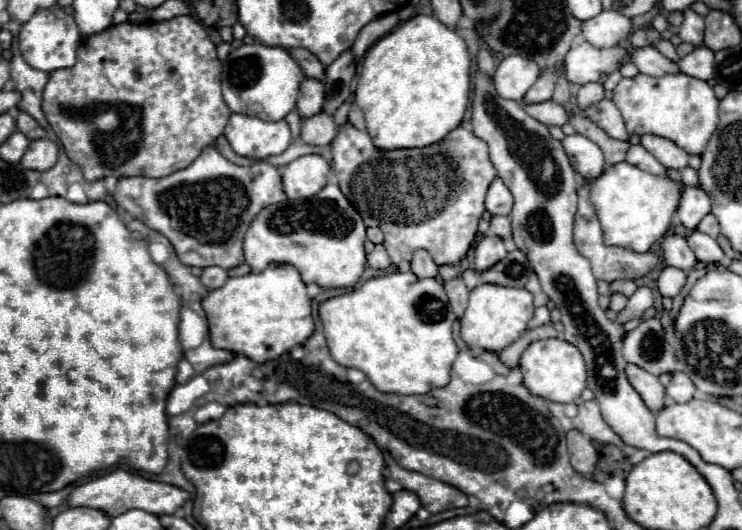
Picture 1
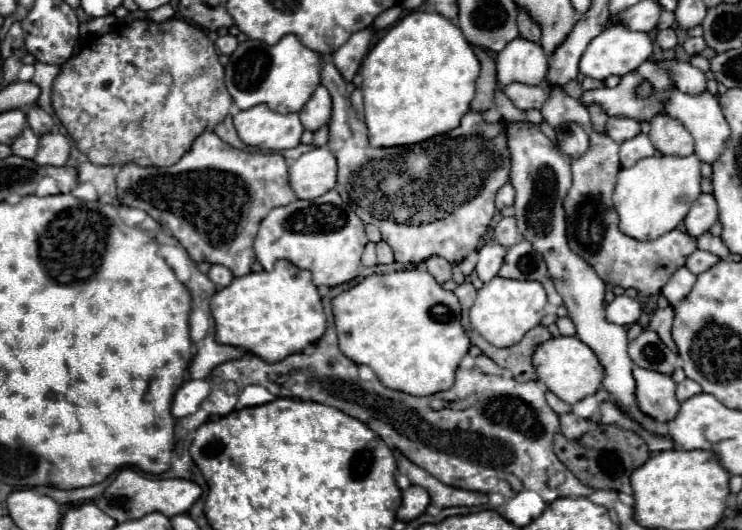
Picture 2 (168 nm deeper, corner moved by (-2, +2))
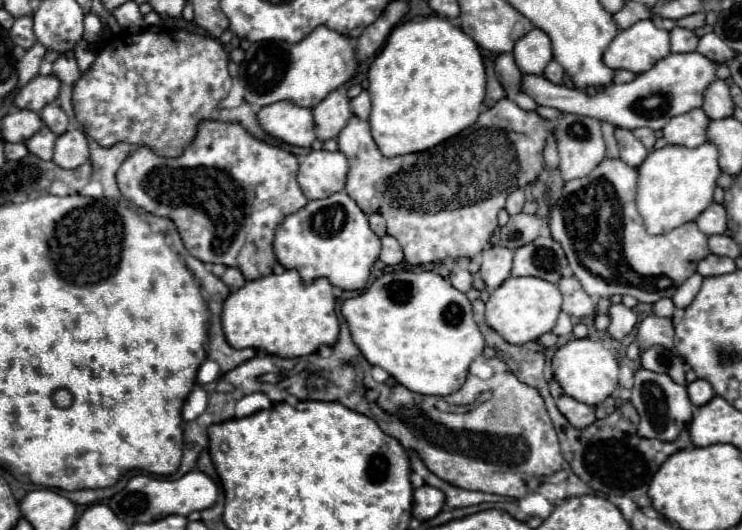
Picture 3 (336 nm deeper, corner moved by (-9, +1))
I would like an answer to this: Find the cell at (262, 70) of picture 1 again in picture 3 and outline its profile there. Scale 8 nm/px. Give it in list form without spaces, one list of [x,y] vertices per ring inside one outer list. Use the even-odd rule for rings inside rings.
[[[319,26],[297,44],[281,40],[253,42],[245,52],[245,60],[241,62],[239,82],[245,88],[245,100],[255,108],[263,108],[279,100],[293,100],[297,106],[313,108],[329,92],[337,90],[355,74],[357,74],[357,54],[353,40],[327,26]]]

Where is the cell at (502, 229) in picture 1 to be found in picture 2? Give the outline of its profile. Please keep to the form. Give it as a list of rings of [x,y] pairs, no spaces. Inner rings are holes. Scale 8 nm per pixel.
[[[504,217],[494,227],[494,241],[498,241],[504,247],[510,247],[510,245],[522,241],[522,235],[520,235],[520,231],[516,227],[516,219],[514,217]]]

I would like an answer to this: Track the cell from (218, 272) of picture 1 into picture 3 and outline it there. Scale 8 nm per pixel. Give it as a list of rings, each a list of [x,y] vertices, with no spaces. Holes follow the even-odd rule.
[[[227,268],[225,274],[221,276],[221,280],[223,280],[231,290],[237,290],[237,288],[241,288],[241,286],[245,284],[245,278],[243,278],[243,274],[241,274],[237,268]]]

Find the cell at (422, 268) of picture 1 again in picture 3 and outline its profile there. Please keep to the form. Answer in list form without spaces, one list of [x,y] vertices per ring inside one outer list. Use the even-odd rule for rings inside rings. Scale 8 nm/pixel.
[[[455,266],[455,268],[451,270],[449,280],[451,280],[451,284],[453,284],[457,290],[461,290],[461,292],[469,292],[469,290],[473,288],[473,274],[471,274],[469,270],[465,270],[465,268],[459,268],[459,266]]]

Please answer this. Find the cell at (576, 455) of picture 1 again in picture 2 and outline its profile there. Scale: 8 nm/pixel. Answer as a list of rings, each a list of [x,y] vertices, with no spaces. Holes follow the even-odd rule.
[[[574,413],[560,415],[560,427],[562,427],[562,435],[566,435],[566,439],[580,439],[588,431],[588,419],[582,419]]]

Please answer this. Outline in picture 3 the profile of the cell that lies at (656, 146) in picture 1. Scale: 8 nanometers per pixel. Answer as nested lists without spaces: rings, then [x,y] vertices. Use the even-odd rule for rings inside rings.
[[[695,108],[687,114],[673,116],[673,120],[669,120],[663,128],[663,138],[667,140],[667,144],[697,148],[707,142],[707,126],[709,118],[703,108]]]

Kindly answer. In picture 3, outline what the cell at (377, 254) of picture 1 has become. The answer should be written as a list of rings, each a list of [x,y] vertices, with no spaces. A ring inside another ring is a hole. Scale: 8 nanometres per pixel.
[[[383,236],[381,238],[381,244],[383,244],[383,248],[381,248],[381,262],[385,262],[385,264],[401,264],[403,262],[403,250],[401,250],[401,244],[393,238],[393,236]]]

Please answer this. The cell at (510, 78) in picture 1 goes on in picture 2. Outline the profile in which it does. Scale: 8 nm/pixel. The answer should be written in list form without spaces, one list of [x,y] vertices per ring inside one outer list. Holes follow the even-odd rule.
[[[526,39],[510,41],[496,59],[496,73],[500,85],[524,83],[524,85],[540,85],[544,81],[548,67],[548,59],[538,43],[530,43]]]

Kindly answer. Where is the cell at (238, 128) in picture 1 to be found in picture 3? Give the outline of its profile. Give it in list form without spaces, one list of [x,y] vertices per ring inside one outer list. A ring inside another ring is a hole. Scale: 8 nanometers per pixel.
[[[281,100],[261,108],[257,118],[267,134],[287,144],[309,148],[315,140],[311,108],[301,108],[289,100]]]

